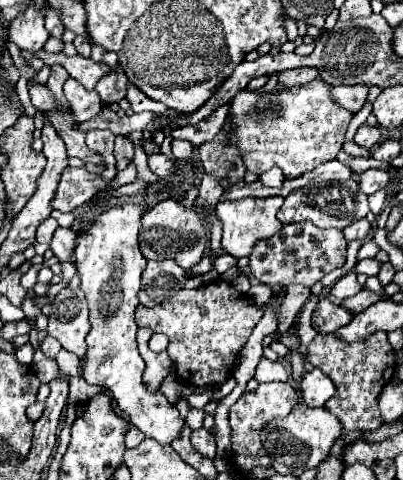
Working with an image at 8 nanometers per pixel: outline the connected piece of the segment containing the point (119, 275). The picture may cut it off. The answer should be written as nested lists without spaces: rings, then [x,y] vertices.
[[[120,205],[108,209],[94,219],[86,233],[82,233],[74,251],[78,275],[82,281],[80,289],[86,295],[92,323],[92,329],[86,335],[88,351],[82,363],[84,379],[90,385],[108,387],[116,397],[118,407],[132,419],[132,425],[136,425],[146,437],[152,437],[162,445],[170,445],[180,437],[184,419],[160,391],[150,391],[144,385],[142,375],[146,363],[140,357],[136,345],[138,327],[134,321],[134,309],[138,305],[142,271],[146,269],[146,259],[138,249],[138,229],[144,211],[146,207],[140,205]]]

